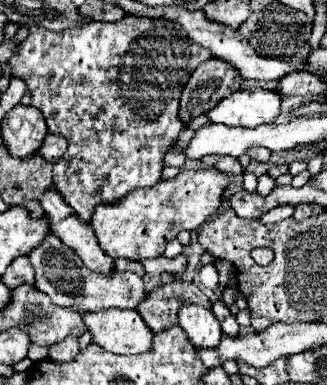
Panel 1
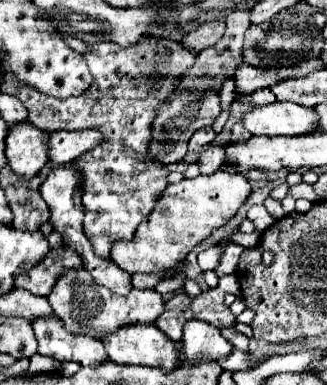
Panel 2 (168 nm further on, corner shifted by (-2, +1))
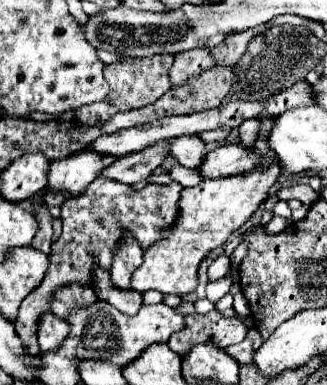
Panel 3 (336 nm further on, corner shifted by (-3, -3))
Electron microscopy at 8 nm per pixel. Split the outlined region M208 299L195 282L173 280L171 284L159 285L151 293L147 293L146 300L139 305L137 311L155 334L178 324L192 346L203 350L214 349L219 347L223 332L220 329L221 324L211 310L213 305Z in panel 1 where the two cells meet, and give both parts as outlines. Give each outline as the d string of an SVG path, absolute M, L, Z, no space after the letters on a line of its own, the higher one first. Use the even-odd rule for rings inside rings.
M173 280L171 284L159 285L151 293L147 293L146 300L139 305L137 311L140 313L144 323L152 329L152 332L159 334L161 331L165 331L177 324L178 311L180 310L180 306L183 306L185 302L211 308L213 305L208 299L195 282L189 283L188 281Z
M185 302L178 311L177 324L181 330L184 330L189 343L192 343L195 348L214 349L221 343L223 336L221 324L211 308Z

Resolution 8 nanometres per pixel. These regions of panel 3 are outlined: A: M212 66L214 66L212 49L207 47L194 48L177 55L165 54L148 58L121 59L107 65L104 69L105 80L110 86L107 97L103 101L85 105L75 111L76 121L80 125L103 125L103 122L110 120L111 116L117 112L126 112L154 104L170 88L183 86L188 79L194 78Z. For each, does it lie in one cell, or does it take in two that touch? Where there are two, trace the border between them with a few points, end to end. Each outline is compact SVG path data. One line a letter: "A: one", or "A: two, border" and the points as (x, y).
A: two, border (174, 55), (172, 64), (168, 69), (168, 79), (172, 86)

